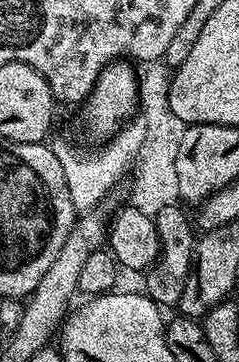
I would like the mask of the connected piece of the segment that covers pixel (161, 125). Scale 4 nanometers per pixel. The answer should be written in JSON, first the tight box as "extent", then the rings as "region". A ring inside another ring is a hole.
{"extent":[129,100,189,216],"region":[[[169,100],[155,104],[142,102],[141,121],[145,127],[145,138],[140,151],[137,153],[131,173],[134,180],[131,183],[129,203],[141,213],[154,216],[164,206],[177,203],[180,200],[175,160],[176,154],[179,153],[179,144],[183,141],[183,134],[186,133],[189,125],[171,111]]]}

